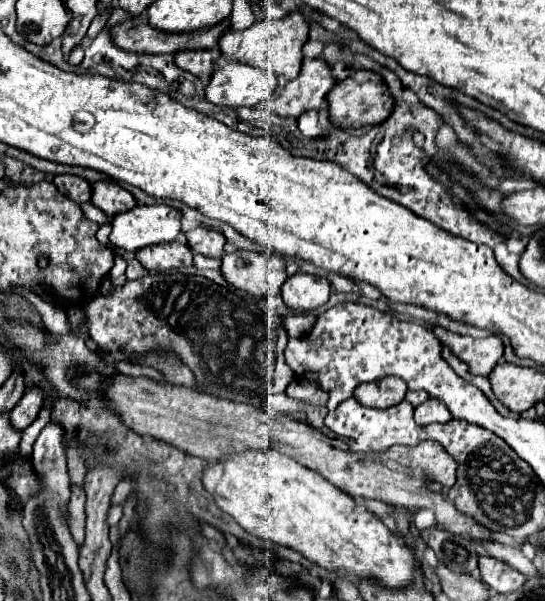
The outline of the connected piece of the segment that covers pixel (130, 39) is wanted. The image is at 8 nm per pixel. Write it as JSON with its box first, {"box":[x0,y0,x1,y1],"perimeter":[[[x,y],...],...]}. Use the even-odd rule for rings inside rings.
{"box":[112,18,228,54],"perimeter":[[[228,18],[218,22],[218,26],[210,26],[210,30],[202,30],[202,34],[158,34],[148,22],[124,22],[112,30],[116,46],[130,52],[144,54],[168,54],[180,50],[202,50],[214,48],[218,38],[228,30]]]}

